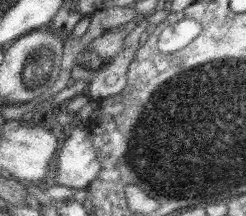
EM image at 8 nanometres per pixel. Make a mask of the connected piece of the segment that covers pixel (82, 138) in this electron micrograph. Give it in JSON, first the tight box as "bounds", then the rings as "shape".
{"bounds":[55,123,100,190],"shape":[[[74,123],[57,153],[55,183],[75,190],[84,189],[96,178],[100,167],[87,125]]]}

